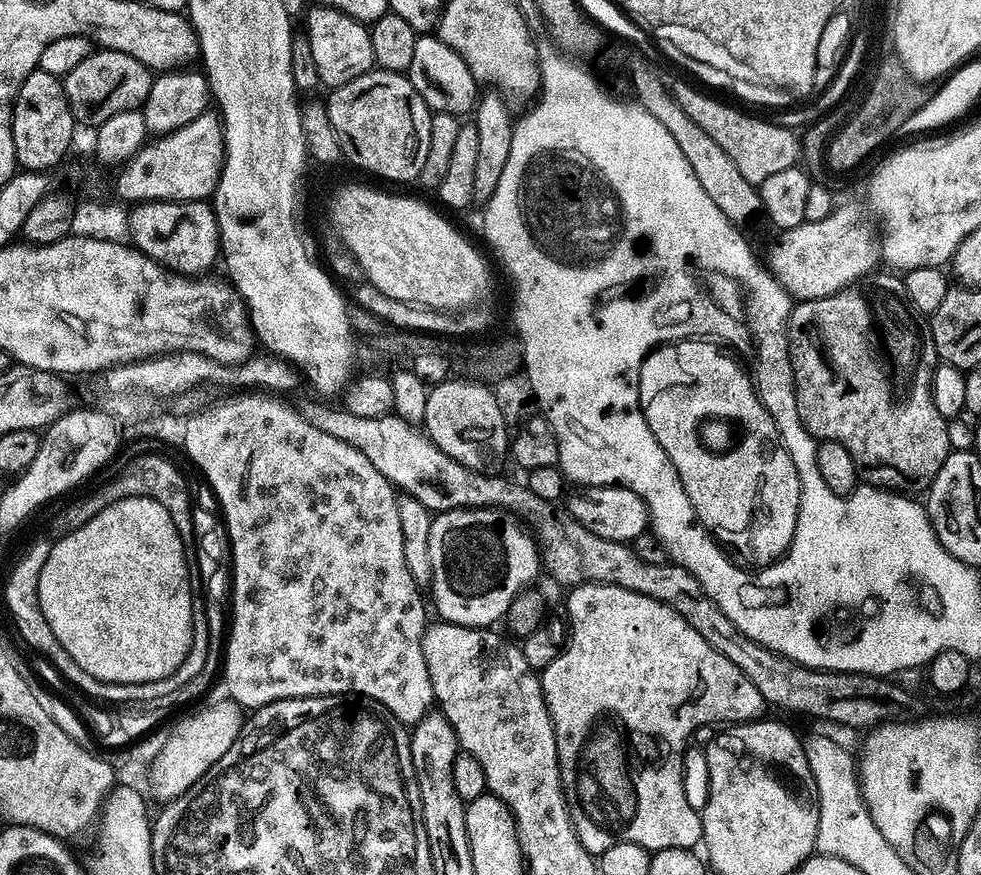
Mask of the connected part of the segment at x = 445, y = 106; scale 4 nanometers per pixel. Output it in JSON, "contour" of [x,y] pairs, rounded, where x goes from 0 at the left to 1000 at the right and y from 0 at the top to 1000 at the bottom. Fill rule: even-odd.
{"contour":[[[425,40],[422,48],[422,66],[418,70],[414,86],[422,103],[426,103],[426,107],[441,129],[454,128],[466,135],[473,135],[487,118],[487,97],[479,85],[479,78],[466,59],[459,57],[459,53],[449,46],[448,40]]]}

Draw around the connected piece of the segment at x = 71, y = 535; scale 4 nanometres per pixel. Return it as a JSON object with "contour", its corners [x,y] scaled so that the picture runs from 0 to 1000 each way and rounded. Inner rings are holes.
{"contour":[[[129,567],[112,578],[108,578],[100,587],[91,590],[84,601],[66,607],[61,618],[53,622],[51,633],[43,647],[43,656],[39,656],[39,688],[42,689],[43,702],[46,703],[51,719],[63,734],[63,743],[71,747],[96,775],[108,781],[149,781],[159,776],[167,776],[177,770],[185,761],[195,741],[196,734],[196,658],[192,655],[192,631],[190,619],[181,610],[181,601],[177,601],[177,592],[173,592],[173,583],[165,578],[165,574],[157,574],[152,567]]]}

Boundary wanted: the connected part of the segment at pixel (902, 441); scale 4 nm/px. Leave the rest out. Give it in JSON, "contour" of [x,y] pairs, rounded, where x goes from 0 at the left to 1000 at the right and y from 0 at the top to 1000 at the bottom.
{"contour":[[[893,309],[886,314],[879,315],[876,320],[863,325],[858,331],[854,331],[842,341],[818,343],[808,351],[803,361],[803,403],[805,405],[805,418],[809,423],[813,473],[815,481],[820,483],[820,490],[827,498],[831,498],[833,504],[858,505],[858,510],[862,510],[862,514],[866,514],[866,523],[871,523],[876,547],[882,554],[918,565],[934,565],[930,562],[942,565],[949,558],[956,537],[960,537],[960,528],[964,528],[968,515],[966,480],[960,473],[956,473],[956,464],[952,464],[950,458],[950,429],[954,422],[956,408],[947,367],[944,365],[943,358],[936,355],[926,346],[920,319],[908,310],[897,310]]]}

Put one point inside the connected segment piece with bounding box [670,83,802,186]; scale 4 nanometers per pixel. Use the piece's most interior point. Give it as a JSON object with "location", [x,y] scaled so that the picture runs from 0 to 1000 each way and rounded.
{"location":[774,170]}

